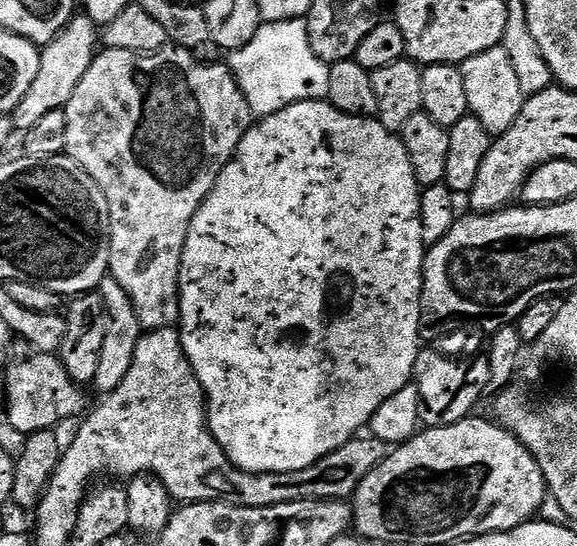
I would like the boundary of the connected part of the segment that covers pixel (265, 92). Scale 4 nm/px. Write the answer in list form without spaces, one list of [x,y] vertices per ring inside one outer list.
[[[303,19],[263,23],[252,43],[233,50],[229,57],[229,67],[238,80],[240,91],[244,91],[244,99],[248,99],[248,107],[255,118],[284,111],[284,107],[301,101],[321,101],[328,95],[330,66],[318,58],[316,51],[312,51],[308,27]]]

